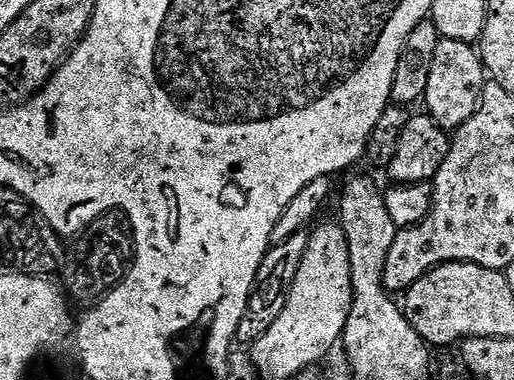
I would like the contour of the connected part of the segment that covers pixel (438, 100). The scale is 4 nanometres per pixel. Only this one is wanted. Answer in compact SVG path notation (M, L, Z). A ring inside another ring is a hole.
M439 38L432 74L428 76L428 89L424 100L425 110L445 131L453 133L476 113L482 88L488 82L488 72L482 66L481 54L471 44Z

